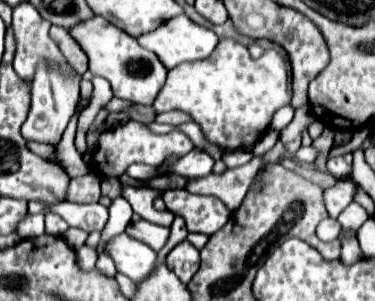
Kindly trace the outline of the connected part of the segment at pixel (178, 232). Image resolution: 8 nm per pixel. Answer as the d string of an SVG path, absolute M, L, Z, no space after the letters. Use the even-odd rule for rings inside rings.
M175 216L172 226L170 226L168 242L166 242L166 246L160 250L160 260L164 260L164 256L166 256L176 244L180 244L180 242L186 238L186 234L188 234L188 230L186 224L184 224L184 218L182 218L182 216Z

